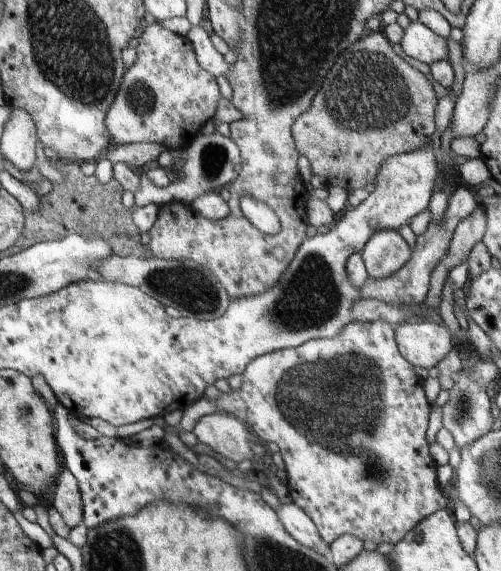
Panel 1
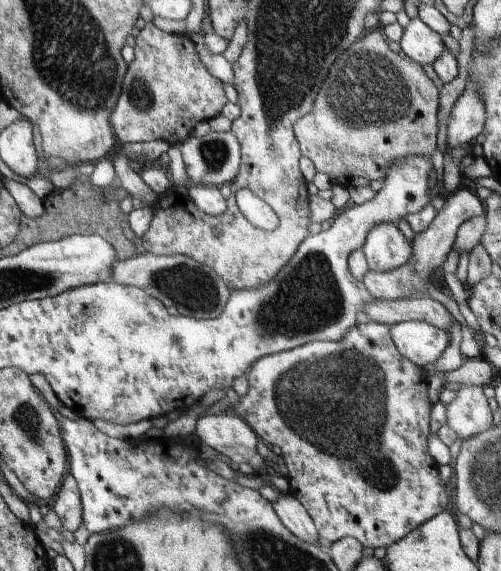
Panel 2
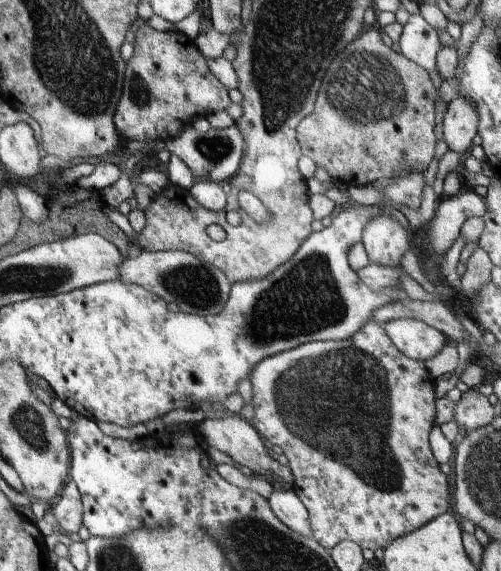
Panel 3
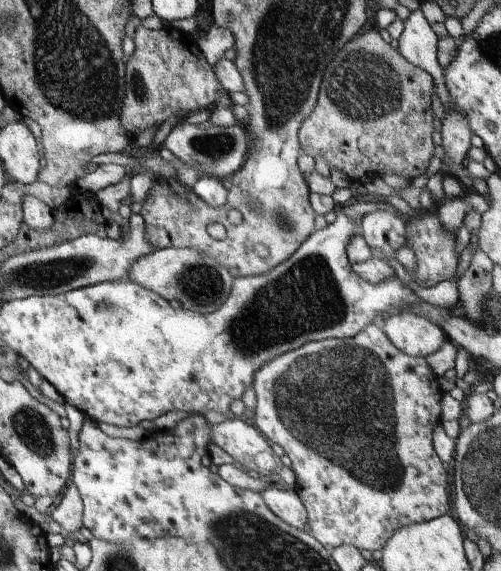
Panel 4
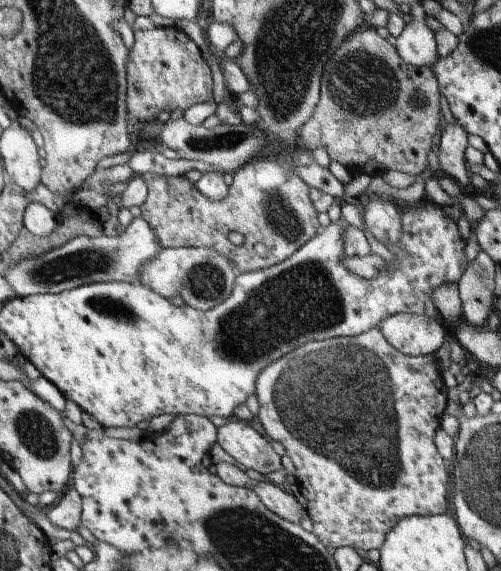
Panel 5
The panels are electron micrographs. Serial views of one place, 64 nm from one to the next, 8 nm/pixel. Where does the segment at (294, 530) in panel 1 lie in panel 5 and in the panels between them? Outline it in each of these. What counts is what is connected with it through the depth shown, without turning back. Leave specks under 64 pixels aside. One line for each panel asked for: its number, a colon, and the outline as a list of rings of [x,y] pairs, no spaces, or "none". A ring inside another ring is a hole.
2: [[[279,494],[279,498],[271,504],[275,508],[277,518],[285,524],[285,528],[295,534],[299,540],[307,542],[307,544],[317,544],[319,534],[317,528],[311,520],[311,516],[307,514],[307,510],[303,508],[303,504],[291,496],[291,494]]]
3: [[[275,490],[267,498],[273,514],[291,530],[295,530],[301,536],[311,536],[311,524],[309,524],[309,512],[297,498],[293,490]]]
4: [[[267,484],[259,494],[265,500],[265,504],[275,512],[275,516],[299,530],[307,526],[307,512],[295,490],[277,490],[273,484]]]
5: [[[253,482],[249,486],[249,490],[253,490],[259,496],[259,500],[263,502],[263,506],[267,506],[267,510],[277,514],[279,518],[293,522],[293,524],[301,522],[305,508],[297,494],[285,494],[271,482]]]

